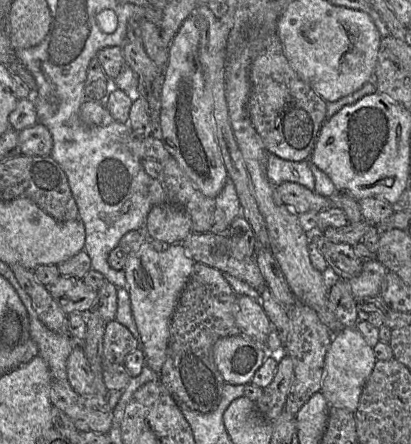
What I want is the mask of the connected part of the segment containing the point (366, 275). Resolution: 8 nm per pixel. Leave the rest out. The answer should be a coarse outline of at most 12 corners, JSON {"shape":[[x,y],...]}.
{"shape":[[378,260],[364,262],[349,280],[359,302],[379,296],[387,271]]}

